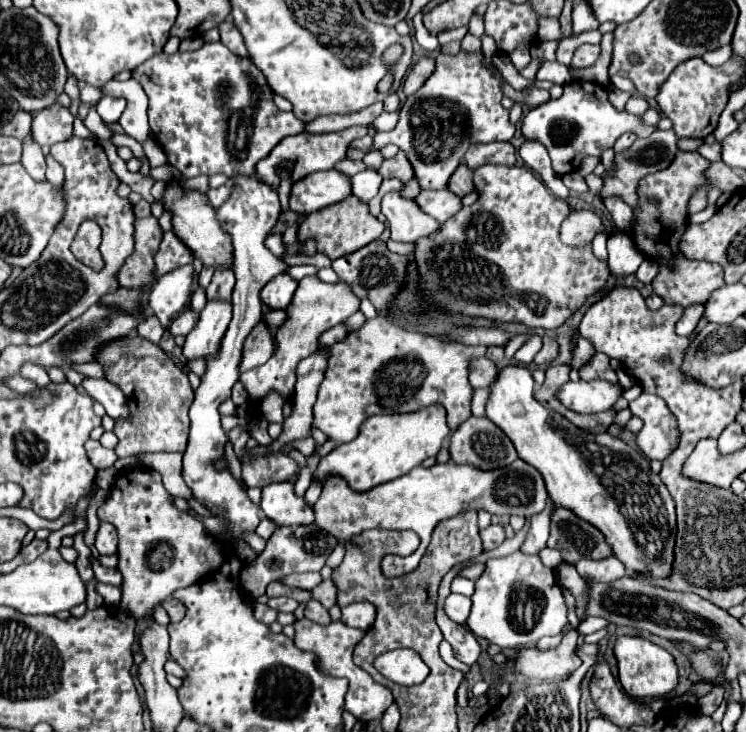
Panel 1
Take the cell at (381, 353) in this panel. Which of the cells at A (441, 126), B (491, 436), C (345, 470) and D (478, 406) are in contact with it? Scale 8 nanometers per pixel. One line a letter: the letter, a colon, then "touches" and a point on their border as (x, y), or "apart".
A: apart
B: touches (460, 424)
C: touches (402, 413)
D: touches (471, 401)

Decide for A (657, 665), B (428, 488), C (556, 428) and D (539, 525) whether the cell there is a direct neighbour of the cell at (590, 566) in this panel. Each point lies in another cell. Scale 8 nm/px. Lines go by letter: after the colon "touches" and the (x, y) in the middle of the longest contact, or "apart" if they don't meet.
A: apart
B: apart
C: touches (621, 562)
D: apart

